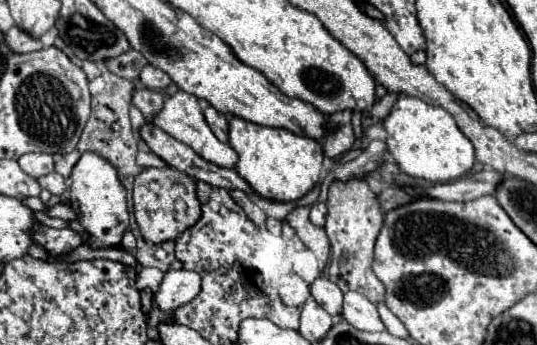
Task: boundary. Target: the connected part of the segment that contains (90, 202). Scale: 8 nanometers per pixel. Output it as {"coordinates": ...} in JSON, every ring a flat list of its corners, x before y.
{"coordinates":[[85,152,71,174,71,208,77,210,77,220,87,232,87,246,91,248,113,248,121,244,121,238,129,226,125,188,117,178,117,170,97,156]]}

